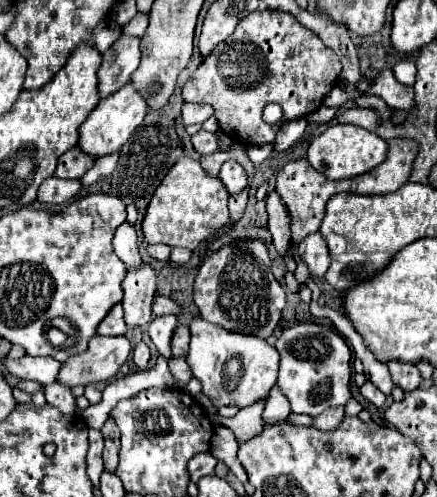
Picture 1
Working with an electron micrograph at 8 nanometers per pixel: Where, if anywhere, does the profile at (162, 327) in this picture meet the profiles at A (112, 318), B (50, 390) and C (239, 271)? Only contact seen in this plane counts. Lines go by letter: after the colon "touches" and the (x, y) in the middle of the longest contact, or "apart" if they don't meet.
A: apart
B: apart
C: apart

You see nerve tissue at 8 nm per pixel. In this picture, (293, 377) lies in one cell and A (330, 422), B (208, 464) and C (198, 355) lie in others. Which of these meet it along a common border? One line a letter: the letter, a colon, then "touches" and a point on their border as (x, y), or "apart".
A: touches (328, 408)
B: apart
C: touches (278, 364)

